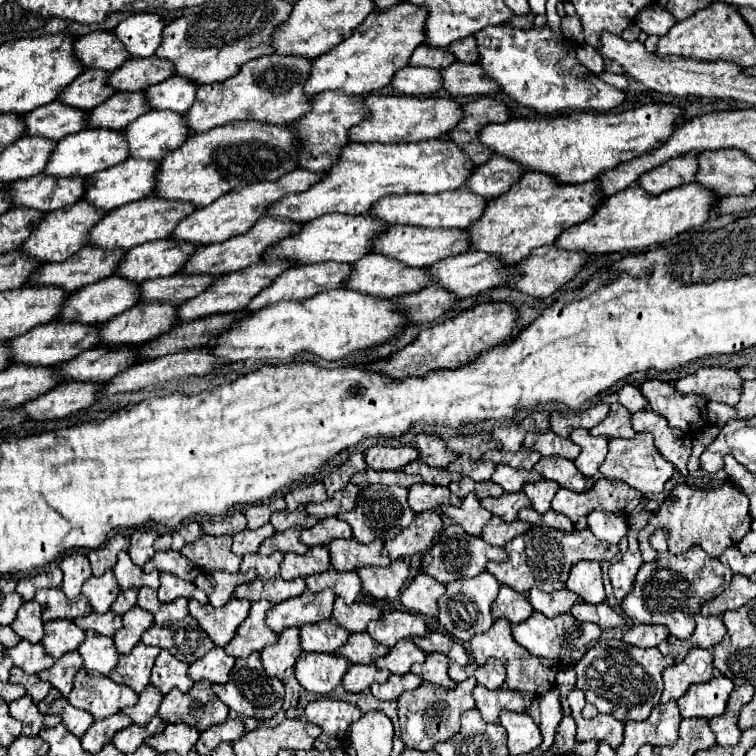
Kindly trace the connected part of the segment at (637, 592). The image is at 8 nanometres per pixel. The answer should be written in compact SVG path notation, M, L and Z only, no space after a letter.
M692 546L690 550L682 552L682 554L670 554L666 552L658 552L656 560L652 562L644 562L634 578L634 588L632 592L622 600L622 610L624 614L634 622L634 624L662 624L670 630L670 634L674 638L688 638L692 636L696 624L694 624L694 616L698 614L700 606L708 600L702 594L696 592L694 588L694 580L696 574L702 568L712 568L718 574L724 576L724 584L730 582L732 572L726 564L722 564L716 558L710 558L700 546Z

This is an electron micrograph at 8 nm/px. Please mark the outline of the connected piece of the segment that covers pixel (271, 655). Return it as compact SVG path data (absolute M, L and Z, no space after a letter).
M286 628L280 634L280 640L268 648L262 650L262 664L264 670L276 678L282 678L286 672L290 672L300 658L300 630L298 628Z

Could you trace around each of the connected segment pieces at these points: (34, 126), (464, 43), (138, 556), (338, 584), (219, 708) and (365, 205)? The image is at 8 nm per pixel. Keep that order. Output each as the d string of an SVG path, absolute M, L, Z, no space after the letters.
M60 100L40 106L36 112L28 112L22 118L26 122L26 134L44 136L50 140L62 140L68 134L76 134L88 128L86 110L72 108Z
M468 36L464 40L456 40L456 44L452 44L452 48L448 48L458 62L478 62L480 60L480 54L476 50L476 38L474 36Z
M136 530L132 536L130 536L130 556L132 556L132 562L136 566L144 566L152 556L154 556L154 540L158 538L158 532L156 530Z
M328 570L322 574L312 574L306 578L306 586L310 592L320 592L324 588L332 588L336 596L344 598L346 604L356 602L360 590L362 590L362 580L356 572L336 572Z
M202 680L196 682L194 688L186 694L178 688L170 690L162 700L158 716L170 724L184 722L204 732L210 726L226 720L228 706L218 700L218 696L210 688L210 682Z
M424 140L416 144L358 144L352 142L342 150L340 162L328 170L328 180L314 184L308 192L286 196L274 204L266 214L284 216L296 222L310 222L322 214L342 212L364 216L368 210L386 196L400 194L438 194L456 190L472 176L474 166L468 154L460 152L452 140Z

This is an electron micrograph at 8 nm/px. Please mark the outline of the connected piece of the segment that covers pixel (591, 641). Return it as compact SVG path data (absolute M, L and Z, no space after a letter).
M532 612L532 616L528 620L512 626L514 640L520 646L524 646L532 656L550 658L550 660L556 660L556 662L562 660L564 666L576 664L586 654L586 650L590 650L600 640L600 634L602 634L600 626L590 624L590 622L578 622L570 614L556 616L556 618L546 618L540 612Z

